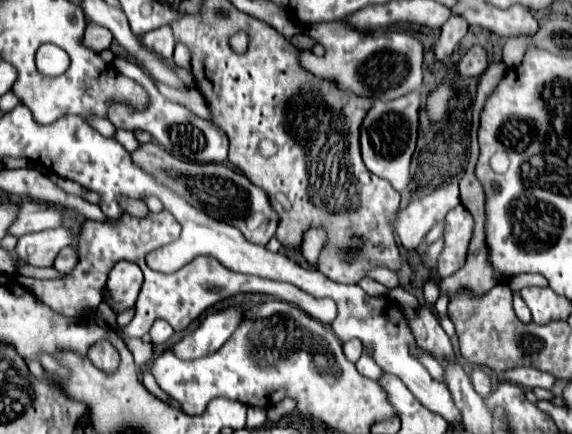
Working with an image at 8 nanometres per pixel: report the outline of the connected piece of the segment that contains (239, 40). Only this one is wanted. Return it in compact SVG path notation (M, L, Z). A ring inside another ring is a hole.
M238 31L236 35L230 37L230 47L236 51L236 53L244 53L248 49L248 35L244 31Z

